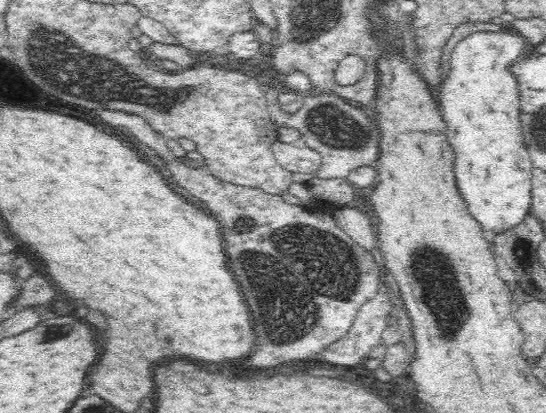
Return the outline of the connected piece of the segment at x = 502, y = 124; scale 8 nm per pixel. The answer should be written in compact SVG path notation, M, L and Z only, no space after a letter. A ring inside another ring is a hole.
M512 27L500 31L472 31L462 37L450 57L448 75L438 87L436 101L446 123L446 137L454 149L454 173L470 213L486 231L516 226L530 213L530 159L522 145L518 83L511 66L526 49L525 37Z

